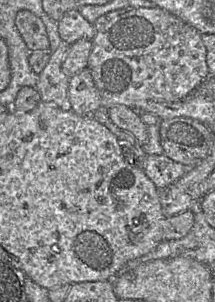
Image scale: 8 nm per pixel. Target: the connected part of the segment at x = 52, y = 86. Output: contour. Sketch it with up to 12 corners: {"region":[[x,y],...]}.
{"region":[[70,44],[51,52],[39,73],[40,102],[68,108],[69,76],[62,70]]}

